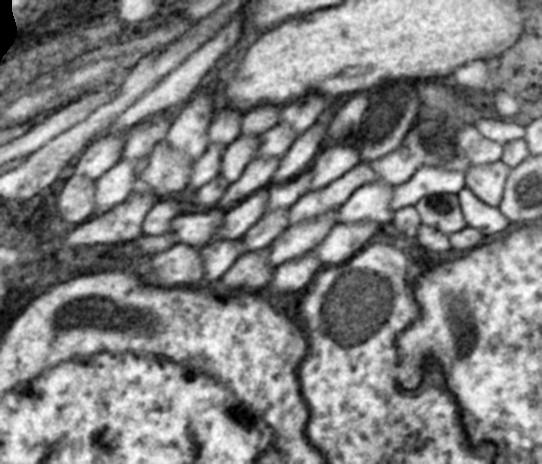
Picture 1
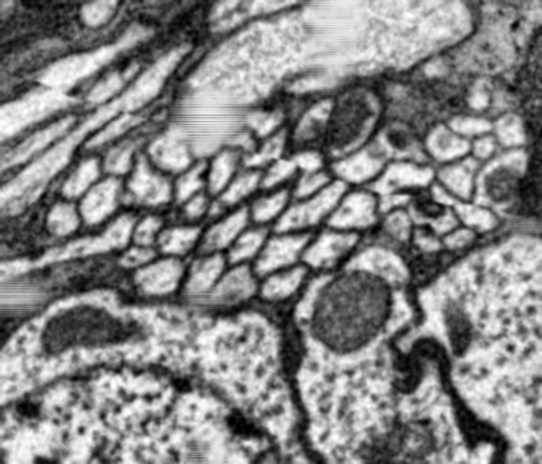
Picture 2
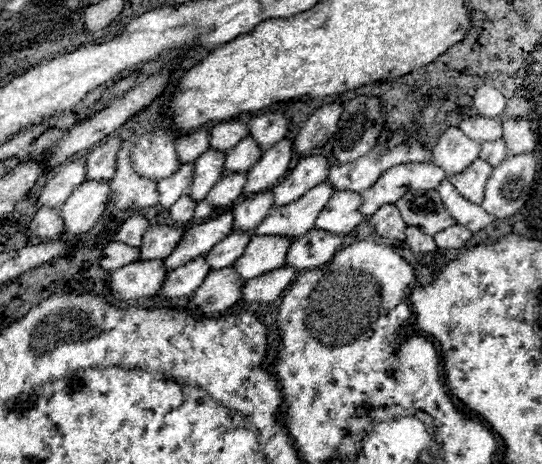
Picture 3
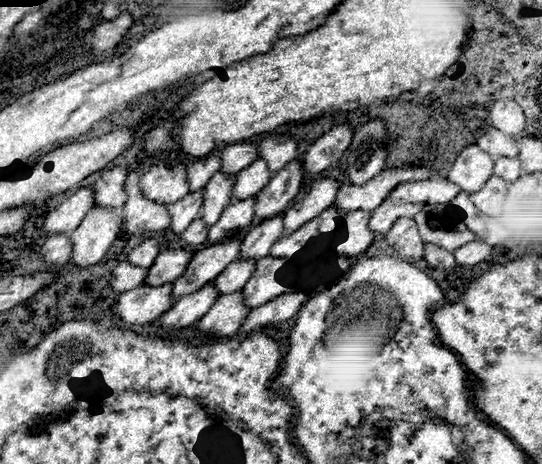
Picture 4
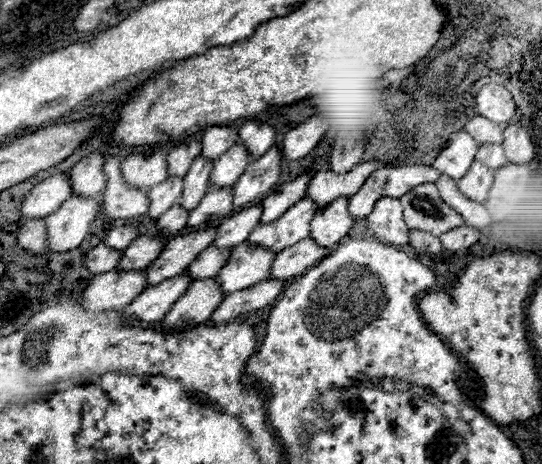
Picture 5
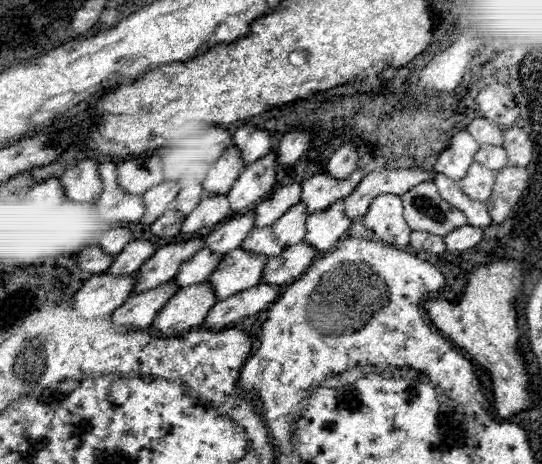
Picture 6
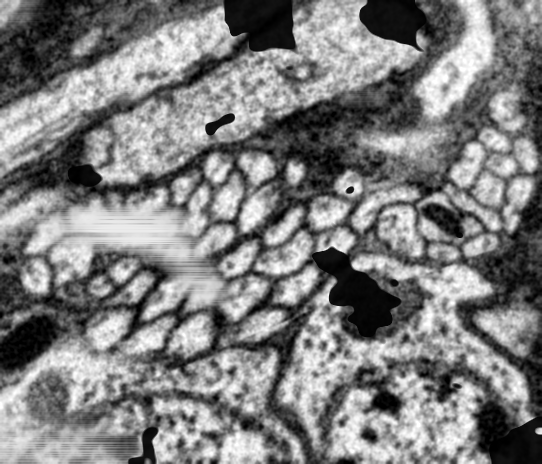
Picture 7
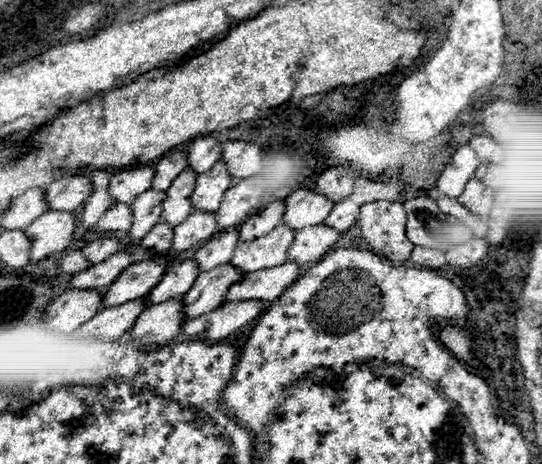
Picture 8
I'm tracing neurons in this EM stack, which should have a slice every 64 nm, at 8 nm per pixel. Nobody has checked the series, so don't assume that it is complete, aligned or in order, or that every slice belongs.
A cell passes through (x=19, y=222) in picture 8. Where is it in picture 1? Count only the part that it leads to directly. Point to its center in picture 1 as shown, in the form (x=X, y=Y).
(x=107, y=152)

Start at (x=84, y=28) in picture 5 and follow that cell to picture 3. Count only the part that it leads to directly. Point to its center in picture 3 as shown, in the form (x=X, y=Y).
(x=97, y=17)

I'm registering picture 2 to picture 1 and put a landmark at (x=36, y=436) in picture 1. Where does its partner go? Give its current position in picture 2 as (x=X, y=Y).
(x=35, y=452)

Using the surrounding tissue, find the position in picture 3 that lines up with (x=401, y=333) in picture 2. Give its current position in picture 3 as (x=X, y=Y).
(x=391, y=330)

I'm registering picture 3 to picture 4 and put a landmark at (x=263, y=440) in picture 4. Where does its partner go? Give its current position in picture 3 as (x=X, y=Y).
(x=244, y=422)

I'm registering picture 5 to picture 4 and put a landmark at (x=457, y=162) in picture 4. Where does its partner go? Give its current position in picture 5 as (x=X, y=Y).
(x=441, y=147)

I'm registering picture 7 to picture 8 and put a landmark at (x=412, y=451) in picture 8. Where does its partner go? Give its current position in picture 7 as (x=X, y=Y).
(x=462, y=441)

